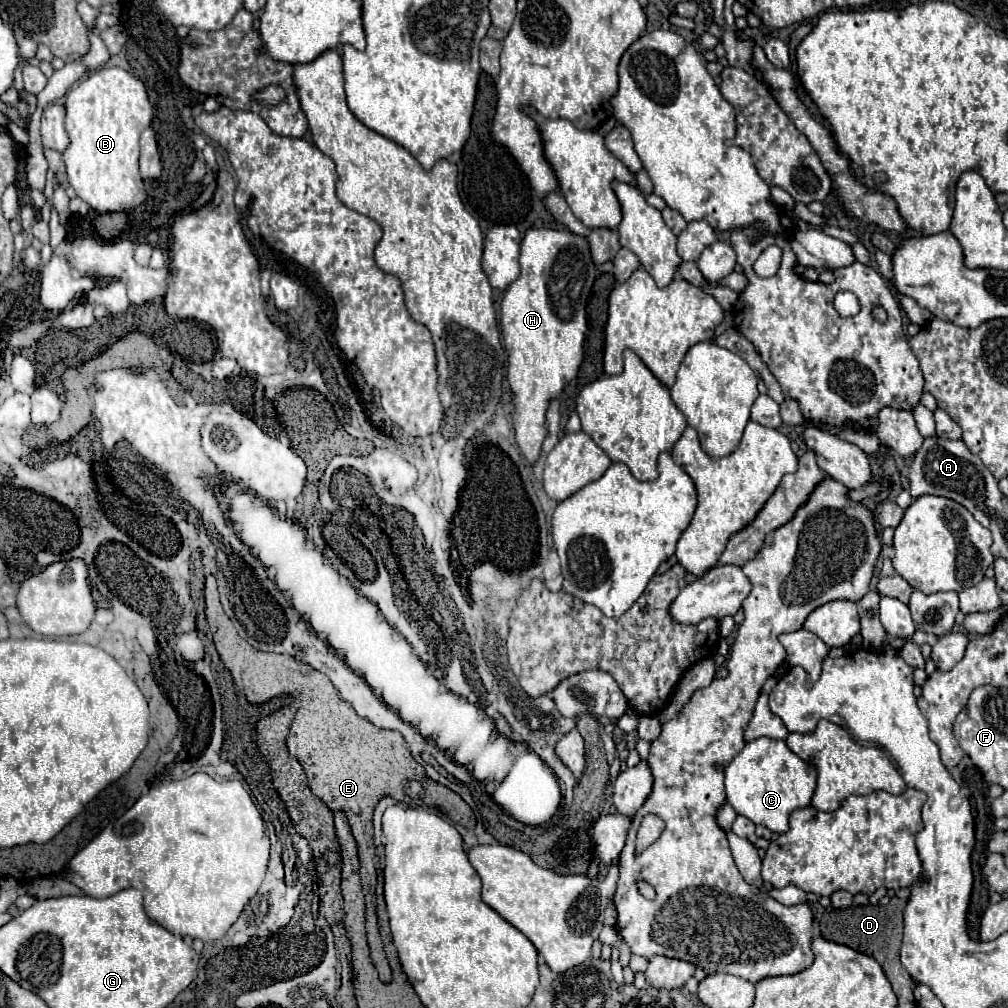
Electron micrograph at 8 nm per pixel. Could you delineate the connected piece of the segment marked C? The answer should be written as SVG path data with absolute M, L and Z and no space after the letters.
M758 737L748 741L744 749L734 757L734 761L726 769L726 799L734 807L738 815L748 817L756 825L768 827L772 833L786 833L788 831L788 817L796 809L804 809L810 805L812 795L816 789L816 769L802 761L796 753L792 753L782 739Z

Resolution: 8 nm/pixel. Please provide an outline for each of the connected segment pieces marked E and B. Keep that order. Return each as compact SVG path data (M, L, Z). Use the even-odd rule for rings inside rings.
M212 575L206 577L206 589L204 589L204 595L206 595L206 619L210 623L210 631L214 635L214 643L216 643L216 649L222 658L222 662L226 668L231 672L235 685L243 685L243 692L246 693L246 699L250 703L260 703L260 701L270 701L274 697L280 697L280 695L294 695L298 701L300 701L300 707L298 707L298 713L294 717L294 723L292 723L292 733L296 737L296 759L300 761L300 765L304 767L306 771L306 777L308 777L308 785L312 789L312 793L316 797L320 797L332 811L344 811L348 821L350 821L350 827L352 827L352 833L354 833L354 839L356 839L358 847L358 857L360 860L360 879L362 879L362 885L368 885L368 887L374 887L377 883L377 866L375 862L375 845L373 840L373 811L376 807L376 803L384 797L384 795L394 795L394 799L406 803L406 805L412 805L412 807L436 807L438 811L442 811L450 821L466 827L466 829L472 829L476 825L476 819L474 819L474 813L468 805L468 815L466 815L466 801L454 793L452 789L432 781L426 771L414 761L414 757L410 755L410 749L408 749L408 743L404 741L404 737L396 731L386 731L386 729L378 729L374 727L370 721L362 719L356 715L354 707L348 705L346 701L342 701L336 691L334 691L334 685L330 683L330 679L312 669L310 665L306 663L300 663L296 661L294 657L288 657L288 655L280 655L280 653L263 652L253 647L245 646L247 643L240 639L232 639L230 647L226 647L226 637L238 637L238 631L234 627L234 623L230 621L230 617L224 613L222 605L220 605L220 599L218 599L218 587L216 587L216 579Z
M102 67L94 71L88 79L80 81L74 89L68 91L66 95L66 131L70 135L70 147L62 153L66 171L68 171L68 181L76 195L86 201L92 209L100 213L108 211L132 211L138 205L144 203L146 191L142 177L138 173L138 139L140 133L152 123L154 109L148 101L146 87L144 83L134 77L132 73L124 71L122 67Z

